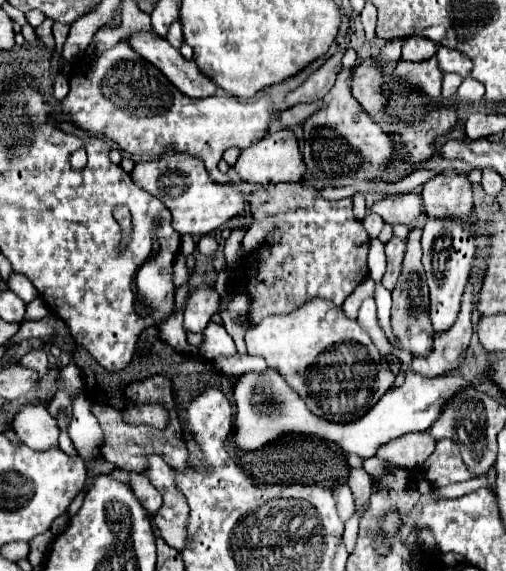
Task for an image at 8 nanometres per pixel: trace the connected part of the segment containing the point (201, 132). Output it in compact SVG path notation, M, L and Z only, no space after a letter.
M122 38L114 48L104 50L102 56L96 58L80 58L78 66L74 66L74 74L70 78L70 92L62 100L62 112L72 116L72 122L80 126L82 130L102 134L116 142L124 152L152 158L160 156L160 152L174 150L174 152L186 152L192 156L198 156L206 162L208 174L218 184L232 184L232 178L228 174L222 174L218 170L218 162L222 160L222 154L230 146L248 148L250 144L258 142L268 124L270 124L270 98L258 98L256 102L240 102L236 98L224 98L224 96L210 96L202 100L194 100L184 96L178 88L170 84L170 80L150 62L146 62L140 54L132 50L128 44L128 38Z

